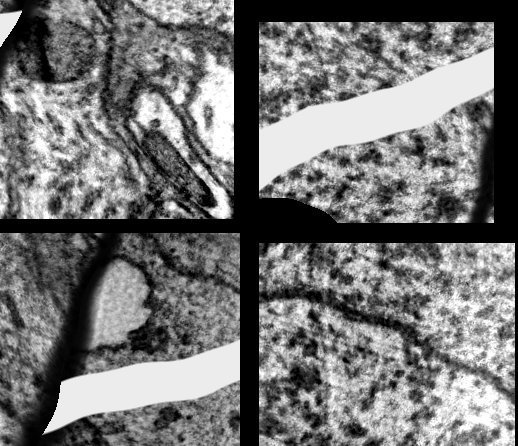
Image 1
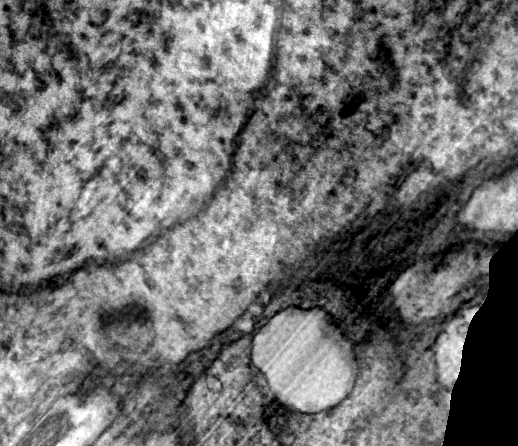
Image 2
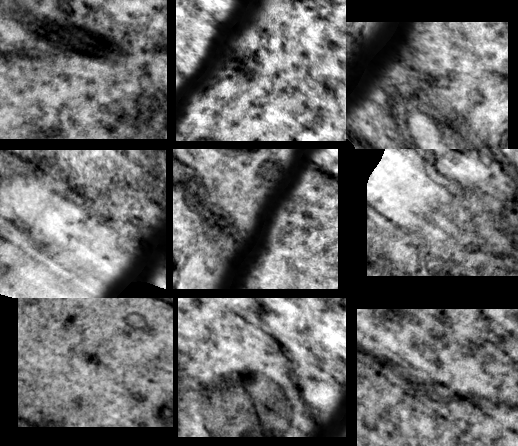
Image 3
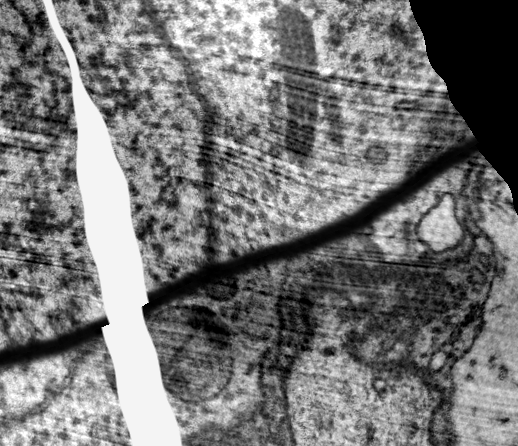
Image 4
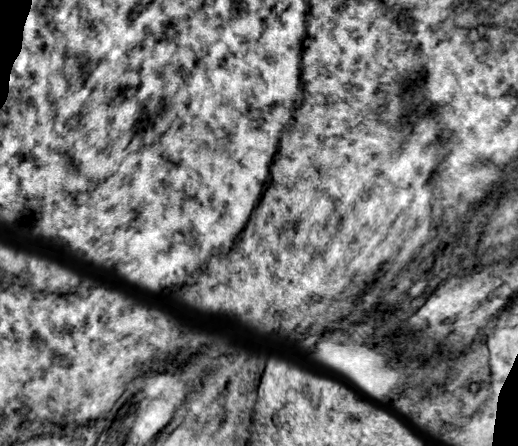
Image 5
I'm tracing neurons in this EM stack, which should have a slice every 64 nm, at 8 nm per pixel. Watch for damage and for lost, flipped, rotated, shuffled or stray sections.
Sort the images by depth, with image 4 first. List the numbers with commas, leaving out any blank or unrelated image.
4, 3, 5, 1, 2

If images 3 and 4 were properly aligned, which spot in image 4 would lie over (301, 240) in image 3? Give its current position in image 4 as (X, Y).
(272, 212)

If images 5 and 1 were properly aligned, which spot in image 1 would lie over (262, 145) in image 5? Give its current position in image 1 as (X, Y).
(447, 373)

